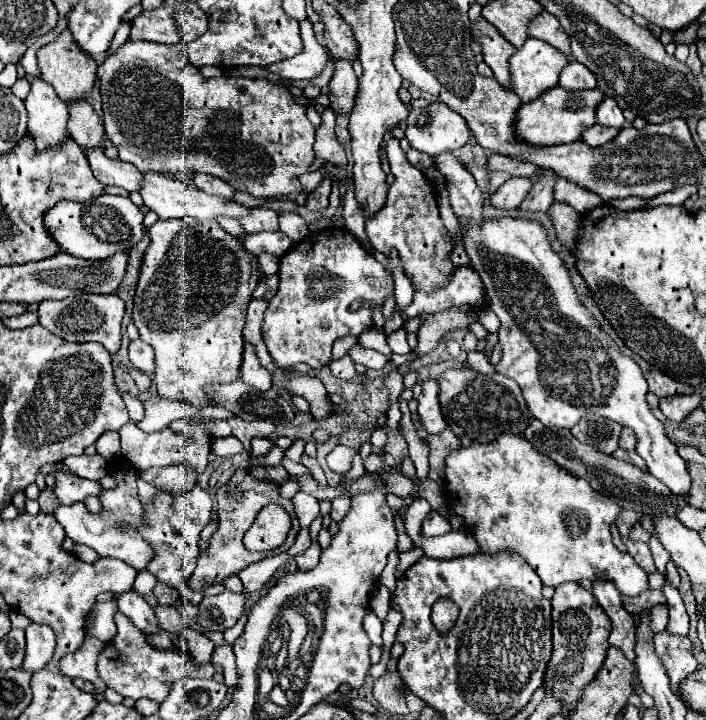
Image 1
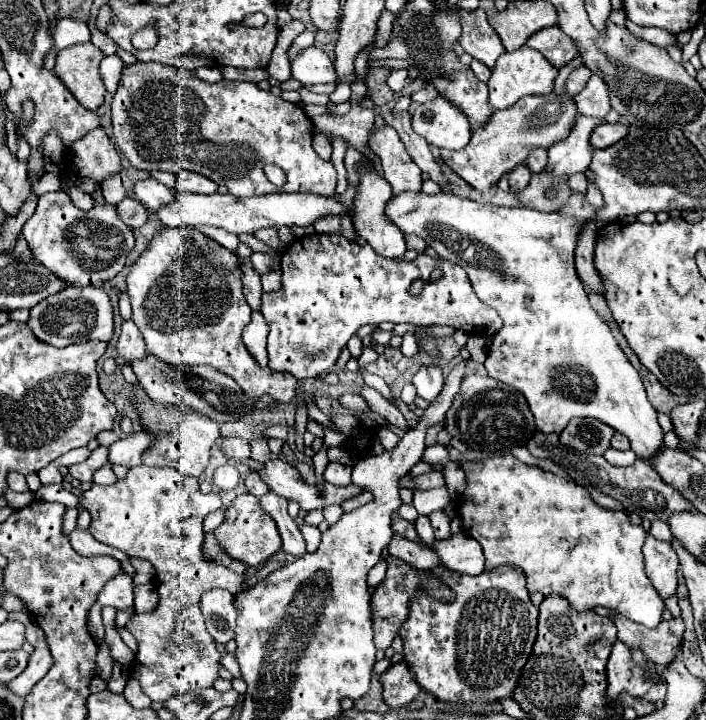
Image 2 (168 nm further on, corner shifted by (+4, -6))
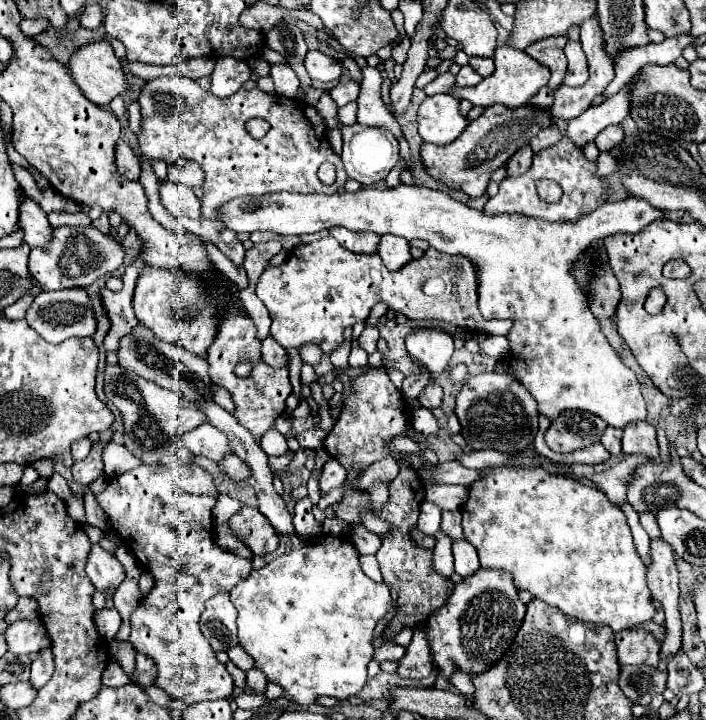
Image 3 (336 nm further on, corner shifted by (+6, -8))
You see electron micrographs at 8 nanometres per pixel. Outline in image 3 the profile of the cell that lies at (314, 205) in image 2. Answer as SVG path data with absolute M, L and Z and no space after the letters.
M399 185L399 187L365 187L357 193L333 193L333 195L299 195L299 193L275 193L261 197L237 197L221 209L221 221L235 233L273 231L279 235L303 235L317 233L321 229L345 227L349 231L373 231L379 235L399 235L407 241L425 239L441 253L465 255L477 267L479 277L479 309L485 319L513 319L513 329L507 339L511 351L507 367L517 375L525 389L539 403L539 413L555 419L565 409L583 409L599 415L607 425L625 429L637 421L647 419L645 401L639 391L635 373L625 367L613 347L601 333L599 321L589 311L589 303L581 293L581 287L571 277L573 261L593 241L605 239L615 233L637 233L651 221L661 219L661 211L643 199L629 197L623 201L607 201L591 215L581 217L577 223L547 223L525 215L487 215L471 209L443 191L433 191L423 185Z

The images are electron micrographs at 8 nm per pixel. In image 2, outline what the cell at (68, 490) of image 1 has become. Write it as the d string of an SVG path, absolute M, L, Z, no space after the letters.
M139 465L139 467L131 469L123 481L117 481L115 485L105 487L105 485L97 485L97 483L93 483L91 489L87 489L87 491L79 497L79 503L81 503L81 505L91 513L91 517L93 517L93 521L91 521L91 529L89 529L89 531L91 531L91 535L93 535L97 541L101 541L101 543L105 543L105 545L111 545L111 547L117 547L117 549L121 549L121 551L123 551L125 555L129 555L129 557L147 559L147 561L155 567L155 581L159 583L159 585L157 585L157 593L159 593L159 605L157 605L157 609L151 611L151 613L139 615L139 617L135 617L133 621L129 621L129 623L125 625L125 627L135 635L135 639L137 639L137 647L139 647L137 653L135 653L135 668L131 667L129 677L135 679L135 681L139 681L139 685L143 687L143 693L145 693L151 701L165 701L165 699L169 699L169 697L171 697L173 693L177 693L177 691L191 691L191 689L211 687L213 681L219 677L219 675L217 675L217 669L219 669L221 653L215 649L215 643L213 643L211 635L205 631L203 617L201 617L201 611L199 611L199 599L201 599L201 595L203 595L205 591L215 589L215 587L219 587L219 589L227 589L227 591L231 591L231 593L239 593L239 591L243 589L243 585L245 585L243 575L233 573L233 571L229 571L227 567L223 567L223 565L219 565L219 563L209 563L209 561L205 561L205 559L203 559L203 553L201 553L201 545L203 545L203 529L201 529L201 527L203 527L203 519L205 519L211 511L217 511L217 509L223 505L221 499L219 499L219 495L215 495L215 493L203 495L201 489L199 489L197 479L195 479L195 477L187 477L187 475L181 475L177 469L171 469L171 467L155 469L155 467Z

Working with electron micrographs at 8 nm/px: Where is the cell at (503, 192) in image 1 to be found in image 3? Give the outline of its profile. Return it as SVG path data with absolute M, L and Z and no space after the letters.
M525 143L525 147L521 147L517 153L511 155L511 159L507 161L507 175L521 175L531 167L531 159L533 159L533 151L529 147L529 143Z

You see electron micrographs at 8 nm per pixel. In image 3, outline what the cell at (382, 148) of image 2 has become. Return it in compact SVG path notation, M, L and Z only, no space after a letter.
M363 65L361 73L363 73L363 81L361 81L361 93L357 99L357 105L359 105L357 121L367 127L385 127L385 129L393 131L393 135L399 139L403 135L401 127L381 101L381 91L379 91L381 73L379 73L379 69L371 67L371 65Z

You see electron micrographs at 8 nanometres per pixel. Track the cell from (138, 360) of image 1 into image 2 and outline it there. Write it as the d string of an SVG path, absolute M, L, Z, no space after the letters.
M123 321L123 329L121 329L121 337L117 341L117 351L121 357L125 357L127 363L145 357L145 341L139 333L139 329L135 327L133 321Z

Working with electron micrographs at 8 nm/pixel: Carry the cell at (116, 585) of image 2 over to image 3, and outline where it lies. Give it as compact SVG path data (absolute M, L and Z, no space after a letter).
M99 543L91 545L91 553L87 559L85 571L91 579L91 583L101 591L107 591L109 587L117 589L121 585L121 581L125 579L123 565L117 561L117 557L113 553L107 553Z

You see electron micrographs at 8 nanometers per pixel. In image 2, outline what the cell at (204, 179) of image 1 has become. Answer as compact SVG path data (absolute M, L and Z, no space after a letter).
M179 171L177 173L177 189L179 191L189 191L189 193L203 193L203 195L211 195L217 191L217 185L193 171Z

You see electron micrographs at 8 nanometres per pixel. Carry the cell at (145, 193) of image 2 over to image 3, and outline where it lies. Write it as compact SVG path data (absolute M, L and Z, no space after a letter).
M163 181L161 187L159 187L159 193L161 193L163 205L167 207L167 211L173 217L185 215L185 217L191 217L191 219L201 219L201 211L199 211L201 201L197 199L197 195L189 187Z

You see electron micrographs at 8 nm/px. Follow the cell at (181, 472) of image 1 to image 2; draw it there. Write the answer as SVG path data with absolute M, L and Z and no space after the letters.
M145 391L135 393L135 403L137 403L137 413L141 417L143 423L149 425L149 433L163 433L163 437L159 437L151 449L147 449L141 459L143 465L151 465L151 467L175 467L177 471L181 471L183 475L201 475L207 467L209 461L209 451L211 445L219 439L219 423L213 419L207 419L203 415L199 415L197 411L189 411L189 409L177 409L177 407L163 407L153 403Z

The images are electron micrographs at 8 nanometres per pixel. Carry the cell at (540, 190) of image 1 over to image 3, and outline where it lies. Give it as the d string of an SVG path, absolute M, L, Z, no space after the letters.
M629 81L617 95L609 97L597 107L589 107L581 117L569 121L567 137L571 137L575 145L583 147L583 143L593 141L595 135L605 127L621 123L629 115L631 89L633 89L633 81Z

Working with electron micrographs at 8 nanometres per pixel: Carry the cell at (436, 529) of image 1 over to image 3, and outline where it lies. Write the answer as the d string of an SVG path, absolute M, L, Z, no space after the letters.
M423 501L419 521L417 521L417 529L425 535L433 535L439 529L439 525L441 525L441 509L435 503Z

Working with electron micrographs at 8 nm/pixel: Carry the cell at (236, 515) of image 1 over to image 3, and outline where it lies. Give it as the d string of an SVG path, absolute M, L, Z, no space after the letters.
M243 507L229 519L229 527L255 555L273 553L279 545L277 531L273 531L273 525L261 515L261 511L257 511L257 507Z

